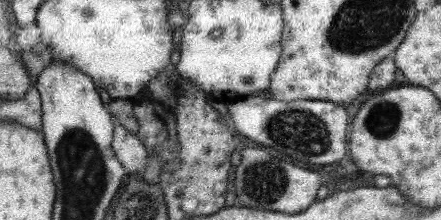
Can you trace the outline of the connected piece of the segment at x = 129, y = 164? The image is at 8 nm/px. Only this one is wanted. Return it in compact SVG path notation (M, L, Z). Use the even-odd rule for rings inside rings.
M116 123L115 137L111 143L115 157L123 164L126 173L141 173L148 153L136 135Z

